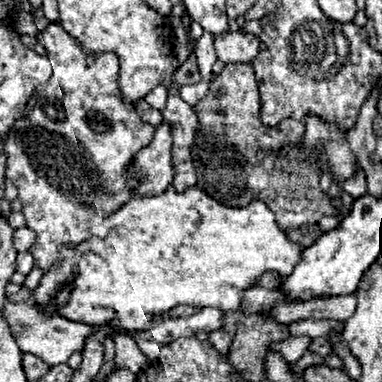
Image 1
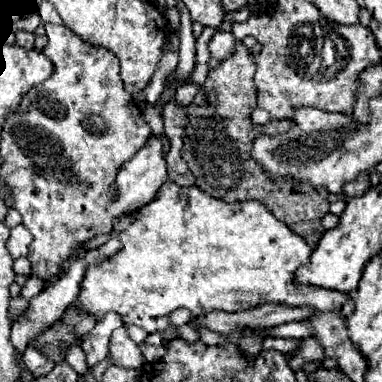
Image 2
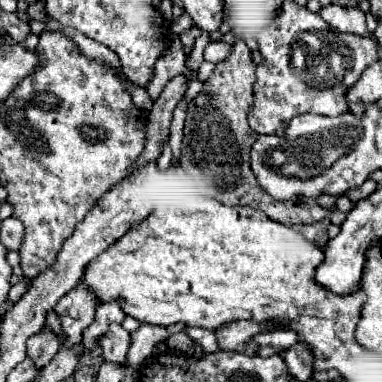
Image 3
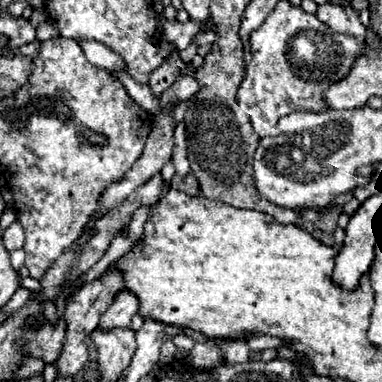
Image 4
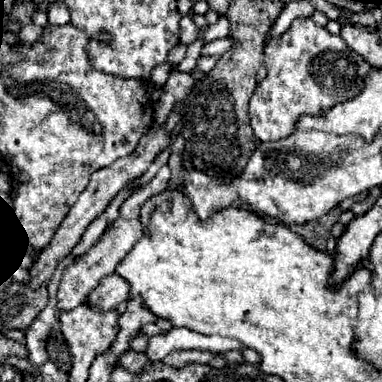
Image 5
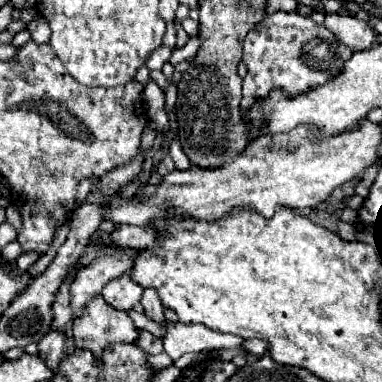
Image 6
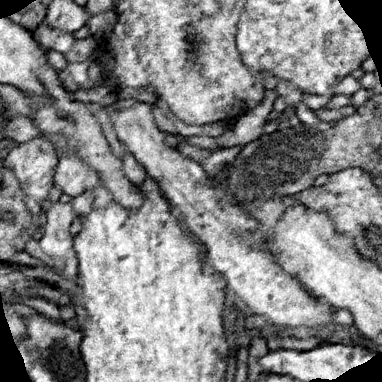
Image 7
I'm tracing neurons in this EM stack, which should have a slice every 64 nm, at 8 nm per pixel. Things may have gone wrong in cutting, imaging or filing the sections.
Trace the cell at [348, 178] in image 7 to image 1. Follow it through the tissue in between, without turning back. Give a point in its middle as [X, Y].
[314, 64]

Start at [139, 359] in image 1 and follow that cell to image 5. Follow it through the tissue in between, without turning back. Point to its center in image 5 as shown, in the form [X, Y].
[90, 331]

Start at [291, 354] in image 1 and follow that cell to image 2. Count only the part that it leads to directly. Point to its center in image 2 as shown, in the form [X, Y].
[287, 347]

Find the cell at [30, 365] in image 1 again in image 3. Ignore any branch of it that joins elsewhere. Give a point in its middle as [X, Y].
[43, 346]

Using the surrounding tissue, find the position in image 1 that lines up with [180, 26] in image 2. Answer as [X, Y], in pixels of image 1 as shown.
[180, 25]

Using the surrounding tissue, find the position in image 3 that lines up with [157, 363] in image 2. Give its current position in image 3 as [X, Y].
[154, 356]

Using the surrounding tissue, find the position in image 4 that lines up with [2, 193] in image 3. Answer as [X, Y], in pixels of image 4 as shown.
[8, 196]

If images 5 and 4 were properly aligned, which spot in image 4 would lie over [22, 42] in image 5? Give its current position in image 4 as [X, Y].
[13, 64]

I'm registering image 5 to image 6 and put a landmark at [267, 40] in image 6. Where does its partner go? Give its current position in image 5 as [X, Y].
[283, 49]

